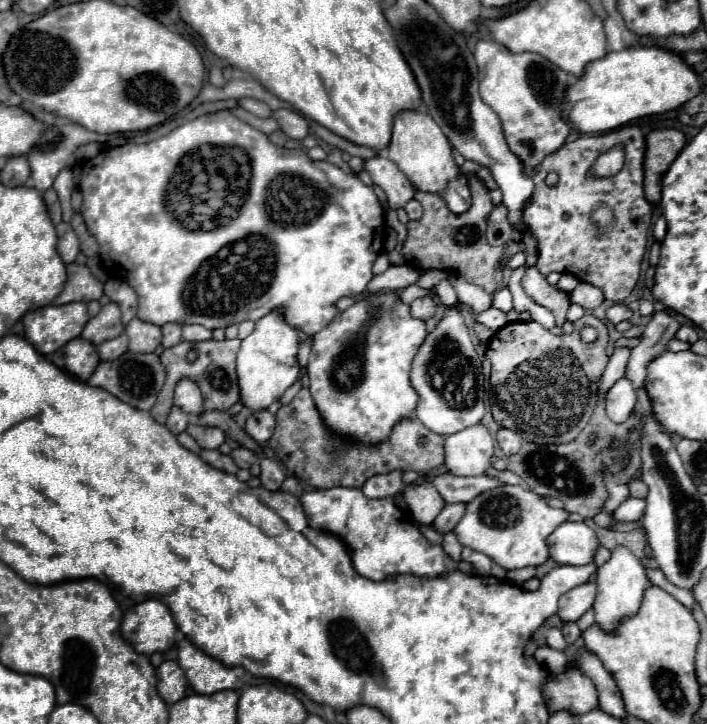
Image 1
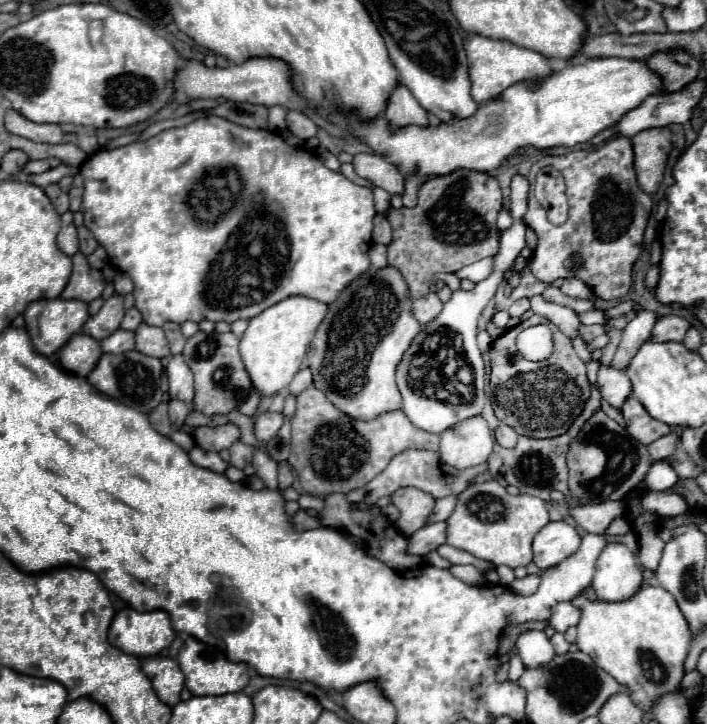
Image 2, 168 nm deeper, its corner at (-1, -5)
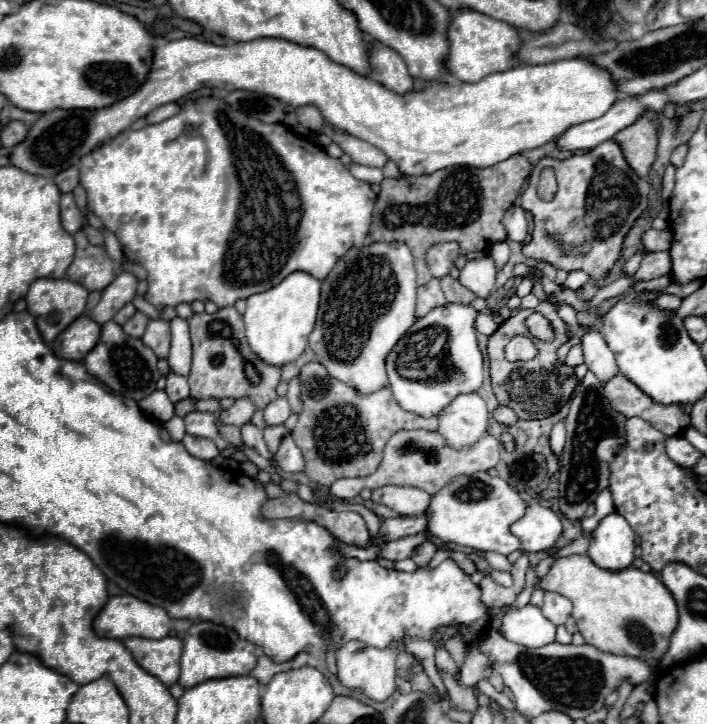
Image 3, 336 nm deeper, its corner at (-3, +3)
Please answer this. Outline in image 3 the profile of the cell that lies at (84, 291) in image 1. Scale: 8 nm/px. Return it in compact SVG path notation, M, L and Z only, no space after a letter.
M82 230L74 234L74 240L76 256L66 270L66 276L74 282L80 282L88 290L104 290L116 276L114 262L102 246L92 246Z

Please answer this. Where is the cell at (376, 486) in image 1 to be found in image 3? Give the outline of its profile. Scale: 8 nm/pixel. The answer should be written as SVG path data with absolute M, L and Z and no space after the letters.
M398 430L386 442L382 452L382 462L374 474L364 478L340 478L330 486L330 494L338 500L352 500L364 488L374 490L388 484L396 484L396 486L420 488L432 496L440 488L444 488L452 478L462 474L474 474L480 470L490 470L500 460L502 444L498 438L490 434L490 430L486 430L484 436L470 448L452 448L444 440L446 438L440 432L432 432L432 430Z

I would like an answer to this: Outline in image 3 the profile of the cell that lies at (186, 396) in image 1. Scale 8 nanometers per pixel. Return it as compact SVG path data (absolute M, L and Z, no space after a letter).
M176 316L168 324L170 324L170 330L172 330L172 346L170 346L170 356L168 356L170 370L186 376L188 370L190 370L190 362L192 362L188 322L184 318Z

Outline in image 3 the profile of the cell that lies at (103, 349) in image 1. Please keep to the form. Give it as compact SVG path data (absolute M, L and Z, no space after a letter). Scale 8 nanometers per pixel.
M136 310L136 314L122 326L124 328L124 332L126 334L132 334L134 338L142 338L142 334L144 334L144 330L146 330L146 326L148 326L148 316L146 314L142 314L142 312L138 312Z

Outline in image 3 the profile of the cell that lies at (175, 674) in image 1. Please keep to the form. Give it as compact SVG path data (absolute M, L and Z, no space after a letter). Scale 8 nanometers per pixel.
M166 636L162 640L126 638L124 646L130 650L134 660L164 686L172 686L180 674L182 640L178 636Z

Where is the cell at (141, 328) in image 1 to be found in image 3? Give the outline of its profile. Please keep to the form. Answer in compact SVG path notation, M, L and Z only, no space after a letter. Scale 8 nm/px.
M150 320L148 328L142 336L142 342L154 350L158 358L168 358L168 348L170 348L170 330L168 322L164 320Z

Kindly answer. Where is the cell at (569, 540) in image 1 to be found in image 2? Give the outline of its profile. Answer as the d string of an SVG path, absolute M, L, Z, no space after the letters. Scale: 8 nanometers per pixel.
M566 522L546 524L534 538L534 564L542 570L558 566L580 548L580 532Z

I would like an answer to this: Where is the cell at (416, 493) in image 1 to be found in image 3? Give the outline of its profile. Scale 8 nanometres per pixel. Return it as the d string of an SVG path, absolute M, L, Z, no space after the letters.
M382 486L372 490L370 500L392 508L400 516L420 516L428 508L430 494L420 488L404 488L404 486Z

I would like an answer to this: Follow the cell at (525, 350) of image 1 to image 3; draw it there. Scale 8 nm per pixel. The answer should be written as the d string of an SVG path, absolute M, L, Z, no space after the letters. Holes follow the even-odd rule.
M540 302L540 306L536 310L518 310L516 316L504 320L500 324L500 328L488 336L488 360L490 360L490 378L492 378L492 388L494 394L498 398L500 404L504 406L512 406L512 410L518 414L518 418L546 418L548 414L554 414L560 410L560 406L564 406L568 402L568 398L572 396L574 388L576 388L576 376L574 370L566 364L558 364L558 358L554 354L554 344L564 344L566 338L566 330L564 330L564 322L558 318L556 310L552 308L550 302ZM532 312L540 312L544 314L544 318L550 322L552 330L554 330L554 340L552 342L542 342L542 340L534 340L538 350L538 356L534 360L528 362L508 362L504 358L504 346L508 344L508 340L516 335L530 336L526 327L526 318Z

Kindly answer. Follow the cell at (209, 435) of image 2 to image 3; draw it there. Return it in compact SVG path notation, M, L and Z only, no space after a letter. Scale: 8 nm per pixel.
M238 398L238 400L234 400L234 404L228 410L220 412L220 418L222 418L222 422L242 426L244 422L250 422L250 418L256 410L258 410L258 406L250 398Z

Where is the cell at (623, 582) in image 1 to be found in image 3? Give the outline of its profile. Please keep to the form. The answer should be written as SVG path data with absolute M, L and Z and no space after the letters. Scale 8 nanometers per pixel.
M616 510L604 516L592 532L588 556L604 570L622 570L634 560L634 530Z

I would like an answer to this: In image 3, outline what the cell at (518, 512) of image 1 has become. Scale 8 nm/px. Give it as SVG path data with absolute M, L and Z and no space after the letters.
M480 472L470 476L456 476L448 486L438 490L426 510L426 524L432 536L438 536L446 542L456 542L460 546L474 548L476 552L492 550L508 556L520 548L508 526L520 520L524 510L526 502L516 490L512 490L512 486L508 486L508 482L498 476L494 478L488 472Z

